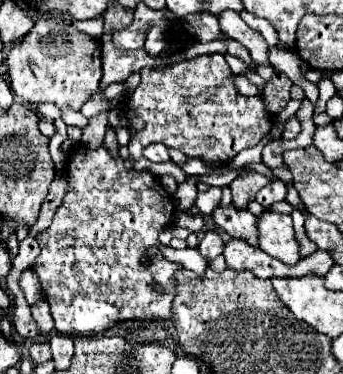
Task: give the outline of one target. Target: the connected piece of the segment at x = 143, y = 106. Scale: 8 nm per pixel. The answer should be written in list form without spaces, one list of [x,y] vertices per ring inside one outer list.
[[[201,55],[195,59],[185,59],[179,63],[173,63],[165,67],[163,71],[141,71],[141,83],[139,87],[127,97],[121,111],[125,111],[127,117],[141,117],[145,121],[145,127],[141,131],[133,131],[127,145],[129,153],[134,160],[141,159],[142,152],[151,143],[163,143],[169,149],[179,149],[187,157],[203,159],[213,165],[223,165],[231,161],[239,151],[255,147],[263,137],[269,135],[273,127],[271,113],[267,111],[261,97],[243,97],[233,89],[233,83],[229,81],[229,65],[223,55]]]

